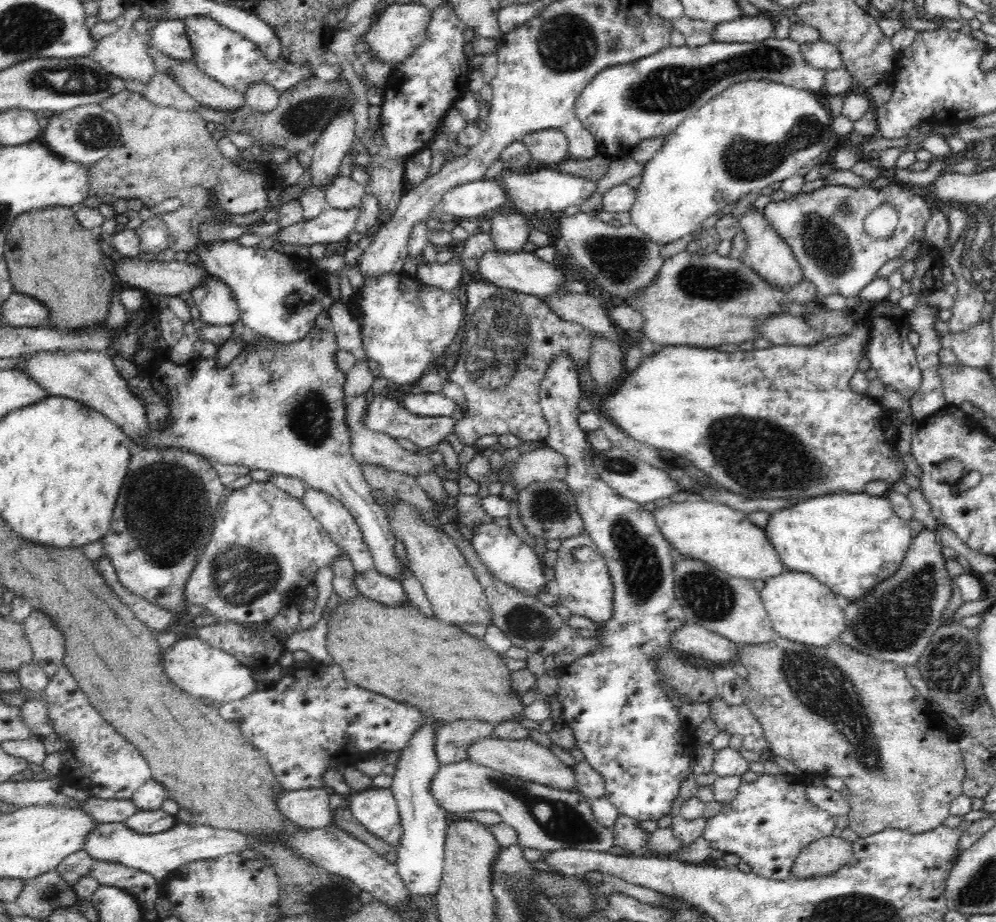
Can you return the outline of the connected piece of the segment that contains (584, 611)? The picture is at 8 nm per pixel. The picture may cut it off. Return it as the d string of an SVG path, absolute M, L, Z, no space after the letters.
M585 532L568 536L557 549L556 565L551 571L552 578L560 589L559 602L576 615L588 618L594 623L604 624L612 618L614 588L608 567L597 550L596 543Z

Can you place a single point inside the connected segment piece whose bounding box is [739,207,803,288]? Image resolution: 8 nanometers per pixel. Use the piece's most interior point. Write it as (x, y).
(768, 255)

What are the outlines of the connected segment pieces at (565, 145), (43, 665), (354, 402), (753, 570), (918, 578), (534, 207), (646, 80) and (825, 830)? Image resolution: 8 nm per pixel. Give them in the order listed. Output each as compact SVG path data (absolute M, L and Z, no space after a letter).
M556 129L542 130L528 134L523 142L532 159L544 164L556 165L568 160L569 143L565 135Z
M32 609L24 620L25 635L33 649L33 664L52 678L63 666L65 658L64 635L56 622L44 612Z
M360 394L348 400L347 407L345 408L345 421L349 428L350 433L350 452L352 456L360 464L375 464L382 468L387 468L394 472L416 476L420 473L434 473L435 467L430 457L422 452L412 452L401 447L396 439L393 439L387 434L376 432L368 429L364 422L362 422L363 409L366 408L365 394Z
M696 499L658 507L652 515L671 547L686 557L704 561L728 576L766 581L785 571L765 529L753 524L743 511Z
M924 527L913 537L900 568L890 578L882 580L862 601L848 603L836 595L847 621L845 632L838 637L839 642L878 660L917 667L917 661L941 626L943 612L952 599L953 578L946 571L942 547L936 531Z
M506 168L496 179L504 186L511 205L528 215L542 212L553 214L557 218L568 206L580 206L584 200L588 200L588 196L592 196L592 193L596 193L597 190L596 181L558 172L556 169L518 173Z
M776 37L747 43L712 41L697 47L670 45L646 58L601 70L576 100L576 117L594 136L599 155L612 159L628 158L638 142L648 138L668 137L680 122L695 114L713 96L744 80L769 80L819 96L824 94L824 74L827 72L806 63L800 46L800 43L788 38Z
M765 772L759 775L753 783L742 782L733 800L723 805L721 810L704 826L702 835L712 848L739 856L742 862L750 866L752 873L767 879L786 880L791 876L792 866L802 849L814 840L830 836L832 830L836 828L834 816L818 808L806 796L809 785L799 776L783 772L777 775Z

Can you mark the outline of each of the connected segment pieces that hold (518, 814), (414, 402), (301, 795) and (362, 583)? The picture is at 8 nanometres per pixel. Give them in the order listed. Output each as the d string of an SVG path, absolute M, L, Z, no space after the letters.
M468 761L441 764L431 780L431 791L434 800L447 813L474 812L474 810L494 810L516 830L517 842L526 850L536 848L542 852L552 852L560 849L580 849L598 852L607 852L613 846L615 832L611 826L604 826L593 816L589 799L579 791L568 792L558 790L542 784L530 783L485 766L480 766Z
M442 393L404 394L397 401L418 416L452 416L457 405Z
M324 786L282 792L276 798L276 807L302 828L326 828L335 822L334 805Z
M374 567L365 573L355 573L354 582L362 596L380 605L394 607L411 604L401 582L382 576Z

